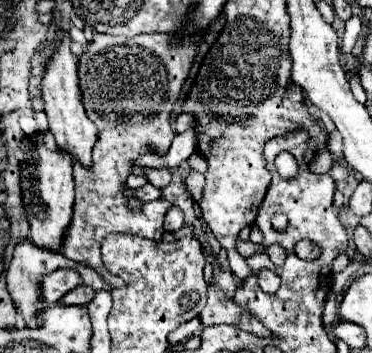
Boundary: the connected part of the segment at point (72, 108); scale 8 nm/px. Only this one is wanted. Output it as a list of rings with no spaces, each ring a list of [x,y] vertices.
[[[63,33],[63,39],[59,39],[57,51],[47,59],[41,79],[41,93],[45,101],[45,113],[49,119],[49,131],[55,135],[55,141],[59,149],[71,153],[81,165],[91,165],[91,149],[97,141],[97,129],[93,121],[87,117],[87,111],[83,107],[83,93],[79,89],[79,57],[71,51],[71,37]]]

